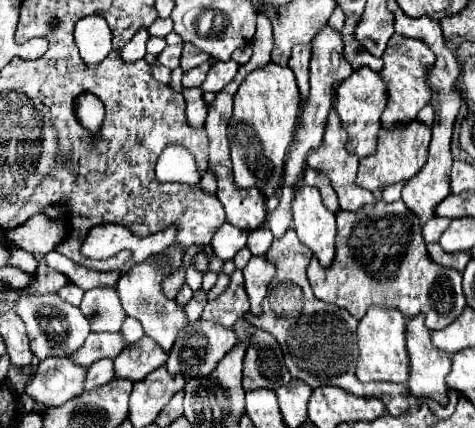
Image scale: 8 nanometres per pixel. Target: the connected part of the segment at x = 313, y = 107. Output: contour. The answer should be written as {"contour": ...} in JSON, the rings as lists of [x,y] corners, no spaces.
{"contour":[[[324,25],[312,39],[312,59],[310,59],[310,95],[308,101],[302,107],[302,117],[300,117],[300,125],[296,127],[296,137],[290,145],[288,151],[288,159],[286,159],[286,171],[284,171],[284,189],[280,191],[280,205],[268,215],[268,229],[274,233],[274,237],[282,237],[286,227],[292,225],[290,223],[290,203],[294,197],[294,179],[298,179],[298,175],[304,171],[306,167],[306,155],[310,149],[318,147],[318,143],[322,143],[322,131],[326,127],[326,113],[330,113],[332,107],[332,83],[336,81],[344,81],[348,79],[352,73],[350,63],[344,59],[344,43],[342,43],[342,35],[340,31],[332,29],[330,25]]]}

